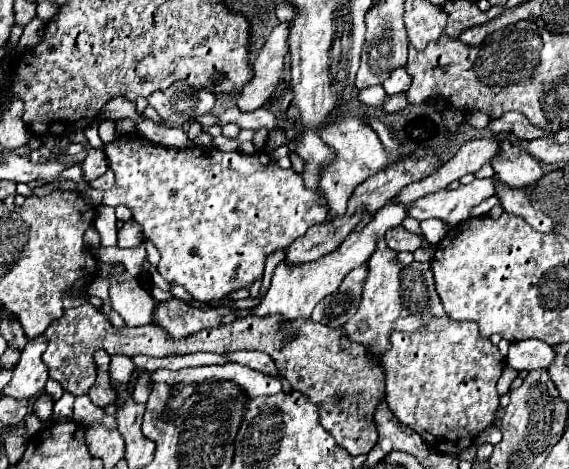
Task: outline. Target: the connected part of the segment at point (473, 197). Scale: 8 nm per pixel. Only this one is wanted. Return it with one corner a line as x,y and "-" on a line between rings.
475,179
473,183
461,185
455,191
437,191
413,201
407,205
407,215
417,221
435,217
457,225
469,219
469,211
491,195
495,195
493,179

